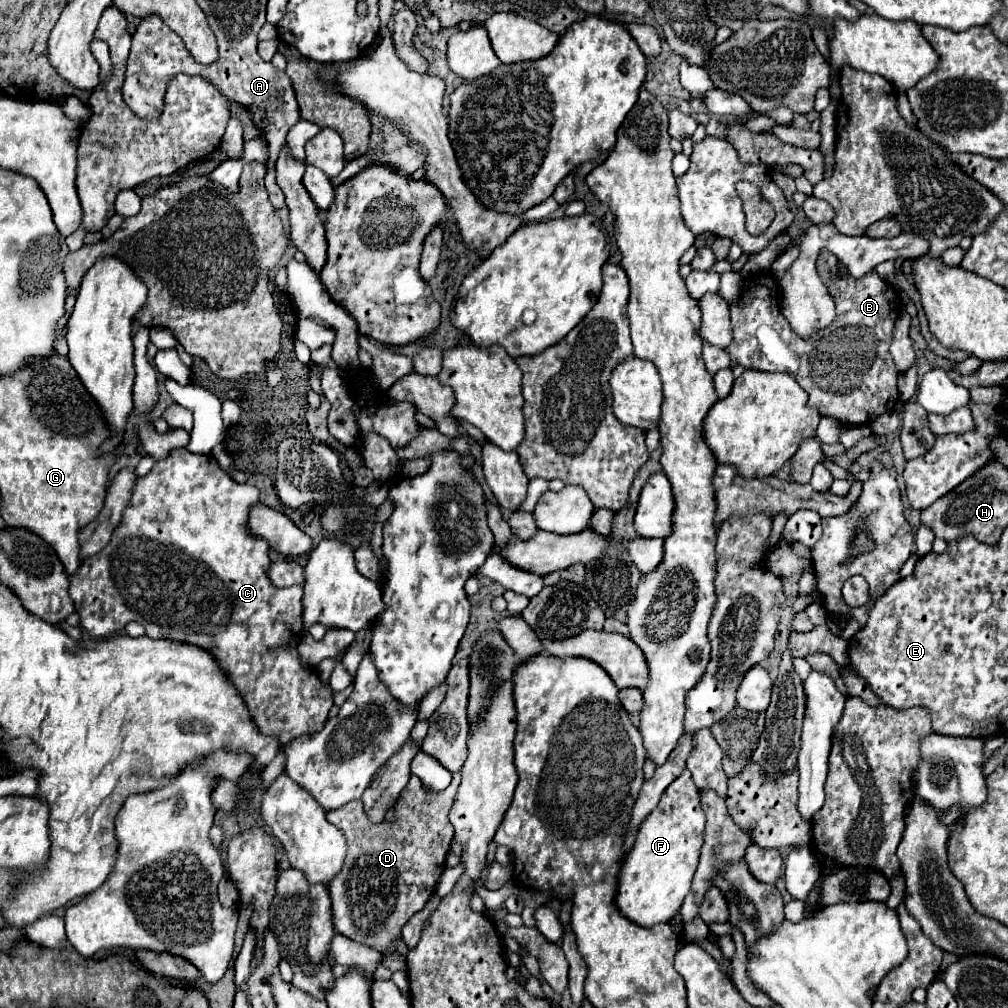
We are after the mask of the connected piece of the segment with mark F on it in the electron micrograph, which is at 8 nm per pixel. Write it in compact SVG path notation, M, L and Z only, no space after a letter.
M684 770L662 794L660 804L656 810L640 824L636 844L628 852L628 856L622 862L622 870L618 874L618 888L614 896L616 908L638 926L650 928L654 924L667 923L682 906L684 896L690 892L692 876L698 866L700 848L702 848L702 836L704 836L704 812L700 808L700 792L696 790L696 784L692 782L688 770Z

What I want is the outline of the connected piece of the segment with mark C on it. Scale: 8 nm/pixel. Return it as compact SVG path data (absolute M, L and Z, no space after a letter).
M172 450L168 458L156 462L152 466L152 470L144 476L138 478L130 496L128 506L124 508L122 520L116 526L112 540L108 542L108 546L104 550L100 550L96 556L86 558L86 562L82 562L82 566L76 570L76 574L70 576L70 598L76 606L76 612L80 614L80 626L86 628L92 636L108 636L114 632L124 630L124 626L128 622L140 622L146 628L146 636L148 638L162 638L162 640L176 640L176 642L186 642L186 644L194 644L200 646L202 650L210 652L218 666L228 674L230 682L236 686L238 694L244 698L258 730L266 736L276 736L280 746L286 746L288 742L292 742L292 738L304 736L304 734L314 734L320 732L328 720L328 710L332 708L332 690L326 688L318 674L314 670L310 670L308 666L304 666L304 662L298 656L298 642L302 640L302 586L292 586L292 588L276 588L272 586L272 582L268 580L268 566L270 566L270 558L268 558L268 544L262 538L254 538L246 532L246 522L248 522L248 512L250 508L260 502L260 492L256 486L250 484L238 484L236 480L232 480L216 462L214 456L204 456L204 454L192 454L190 450Z

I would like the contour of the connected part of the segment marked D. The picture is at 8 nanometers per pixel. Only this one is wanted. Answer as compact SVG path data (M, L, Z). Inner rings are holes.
M454 774L446 790L428 794L422 790L420 782L408 782L396 802L394 824L370 822L360 800L326 814L328 822L344 832L348 844L344 866L328 884L334 910L334 930L338 934L344 934L358 944L366 944L384 956L396 952L392 942L402 940L402 926L426 906L446 868L446 854L454 838L448 812L458 784L460 774Z

